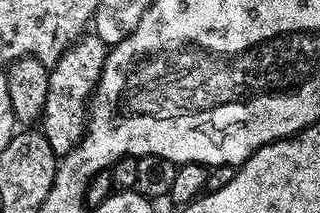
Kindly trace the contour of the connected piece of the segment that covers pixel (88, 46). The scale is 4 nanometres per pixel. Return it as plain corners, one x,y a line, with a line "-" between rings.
84,33
63,50
61,57
47,72
48,89
41,116
41,130
56,157
69,154
83,140
83,132
87,130
87,108
101,77
108,50
109,44
101,41
101,37

